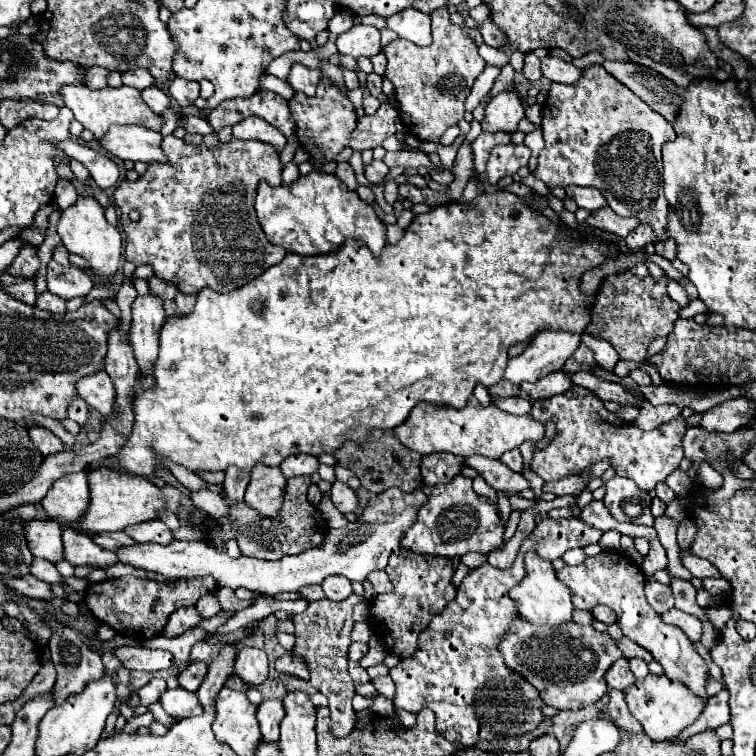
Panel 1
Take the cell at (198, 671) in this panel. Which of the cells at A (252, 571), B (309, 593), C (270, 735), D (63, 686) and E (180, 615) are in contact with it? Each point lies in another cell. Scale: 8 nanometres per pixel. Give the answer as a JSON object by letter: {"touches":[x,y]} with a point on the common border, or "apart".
{"A":"apart","B":"apart","C":"apart","D":"apart","E":"apart"}

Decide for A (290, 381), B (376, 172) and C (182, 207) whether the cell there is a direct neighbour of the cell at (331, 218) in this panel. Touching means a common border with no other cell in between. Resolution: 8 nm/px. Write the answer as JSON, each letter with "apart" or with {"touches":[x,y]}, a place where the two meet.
{"A":{"touches":[340,246]},"B":"apart","C":{"touches":[257,217]}}

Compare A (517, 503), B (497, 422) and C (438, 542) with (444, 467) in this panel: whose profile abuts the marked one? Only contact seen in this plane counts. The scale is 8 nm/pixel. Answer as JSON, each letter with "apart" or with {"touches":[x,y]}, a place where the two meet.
{"A":"apart","B":{"touches":[446,452]},"C":{"touches":[441,483]}}

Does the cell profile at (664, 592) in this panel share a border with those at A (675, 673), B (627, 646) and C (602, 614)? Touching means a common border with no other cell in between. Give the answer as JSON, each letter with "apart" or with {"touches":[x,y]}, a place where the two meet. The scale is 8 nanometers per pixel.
{"A":{"touches":[646,599]},"B":"apart","C":"apart"}

